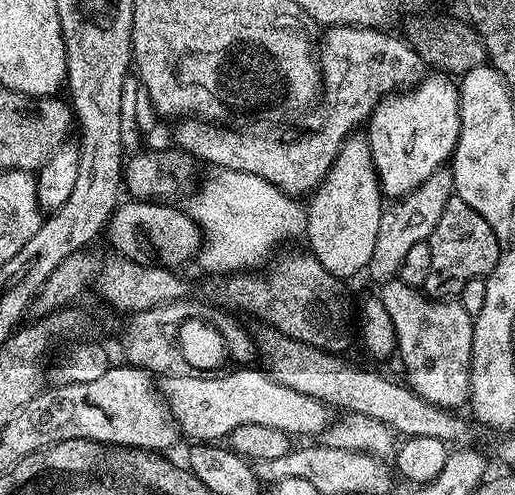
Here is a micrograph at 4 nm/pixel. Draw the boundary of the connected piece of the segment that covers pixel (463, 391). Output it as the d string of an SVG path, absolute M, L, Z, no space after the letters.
M399 279L386 280L381 286L381 297L379 299L383 309L390 317L390 321L394 327L396 337L396 352L397 357L400 357L401 363L405 369L405 373L408 377L406 384L408 388L417 394L420 398L426 402L446 409L459 409L464 402L468 402L472 389L470 387L470 363L473 361L473 339L474 339L474 316L471 316L466 309L462 306L460 300L457 299L438 299L439 301L431 301L423 295L418 295L417 289L412 284L402 283Z

